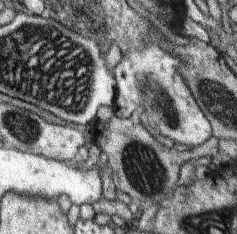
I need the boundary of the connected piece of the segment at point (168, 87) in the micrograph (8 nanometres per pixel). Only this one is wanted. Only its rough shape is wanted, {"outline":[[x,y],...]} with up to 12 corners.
{"outline":[[138,42],[113,68],[115,116],[191,149],[212,126],[183,62]]}

